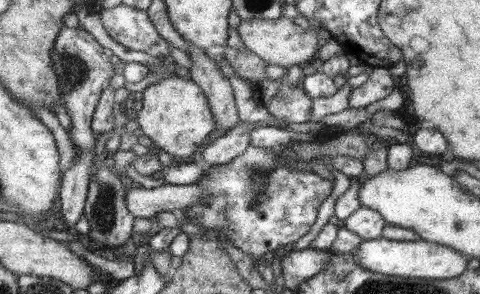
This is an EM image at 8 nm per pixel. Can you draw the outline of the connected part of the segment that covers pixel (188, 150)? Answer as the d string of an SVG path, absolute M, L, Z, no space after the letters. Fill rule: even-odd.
M179 76L163 79L146 87L138 97L141 97L143 103L135 119L139 122L139 131L155 142L154 146L175 156L176 161L183 161L197 152L201 142L215 130L215 117L208 97L204 89L193 80L183 80Z

